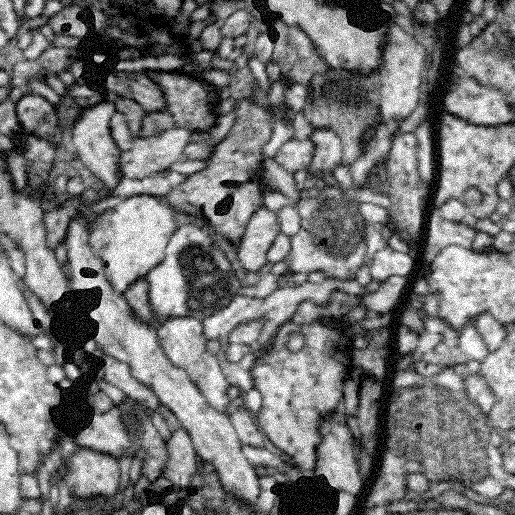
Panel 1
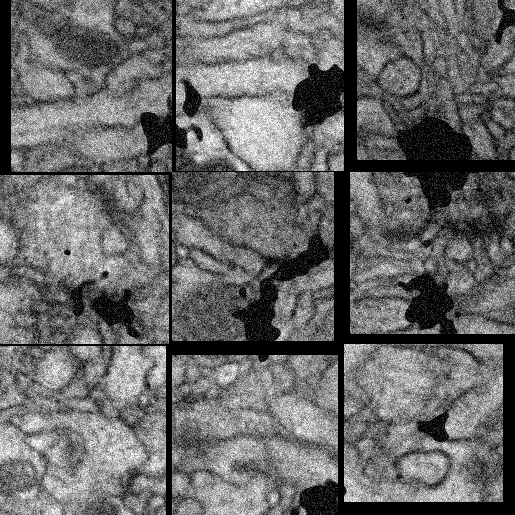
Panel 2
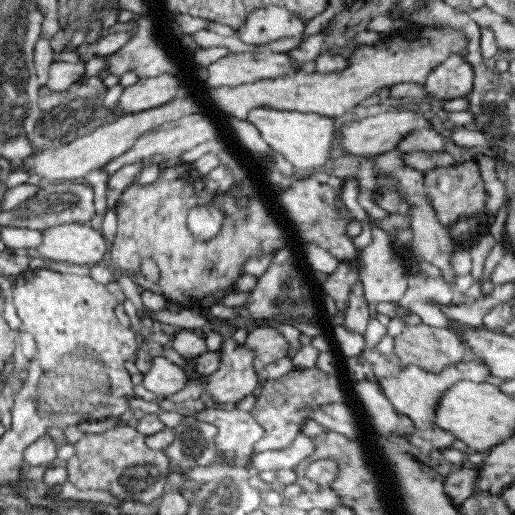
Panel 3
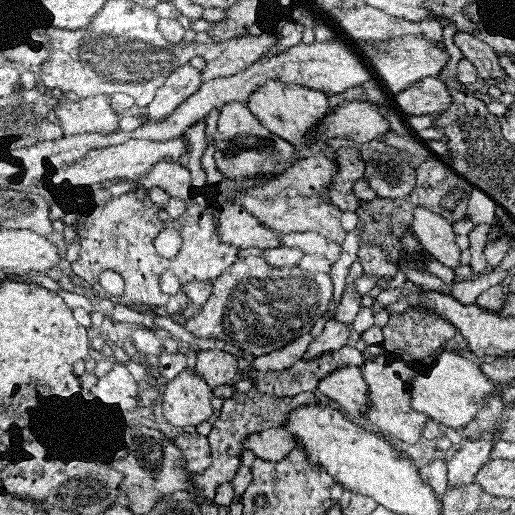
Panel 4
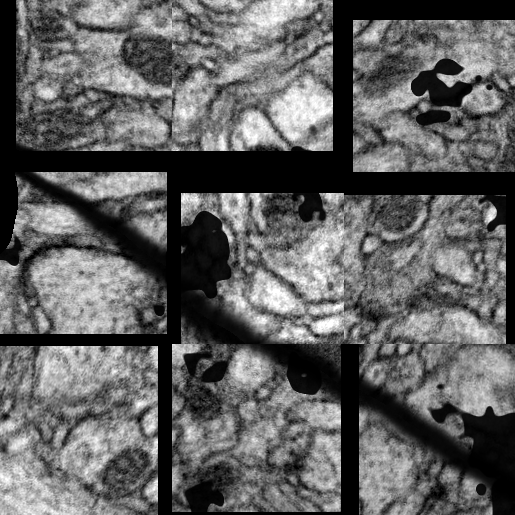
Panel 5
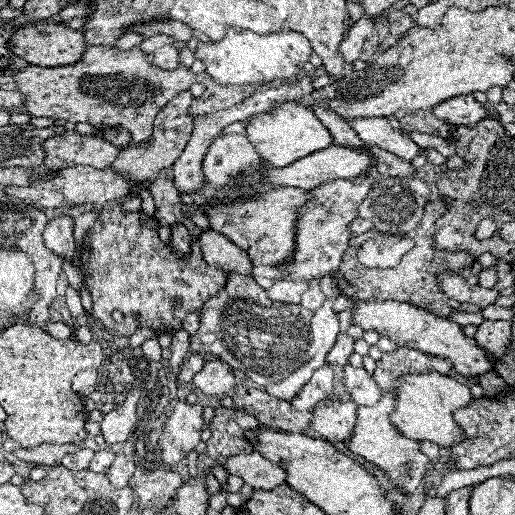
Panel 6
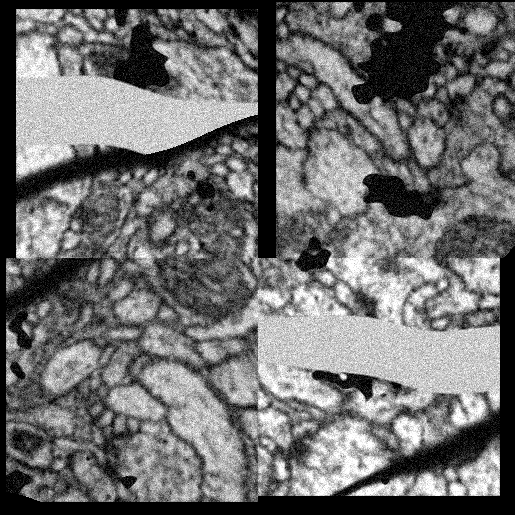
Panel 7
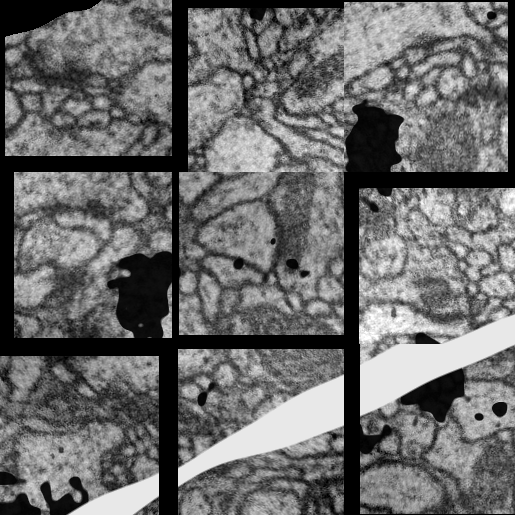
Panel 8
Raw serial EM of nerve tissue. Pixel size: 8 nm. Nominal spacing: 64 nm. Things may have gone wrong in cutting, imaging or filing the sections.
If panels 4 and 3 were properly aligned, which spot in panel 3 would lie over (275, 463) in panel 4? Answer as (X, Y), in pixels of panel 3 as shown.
(343, 437)

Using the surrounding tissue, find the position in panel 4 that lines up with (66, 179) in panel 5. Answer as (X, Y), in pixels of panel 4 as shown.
(34, 170)

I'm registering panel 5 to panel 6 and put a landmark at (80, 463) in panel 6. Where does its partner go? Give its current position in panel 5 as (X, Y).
(110, 408)

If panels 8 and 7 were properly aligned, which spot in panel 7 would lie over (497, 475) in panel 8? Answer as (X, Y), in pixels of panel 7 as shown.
(299, 235)

